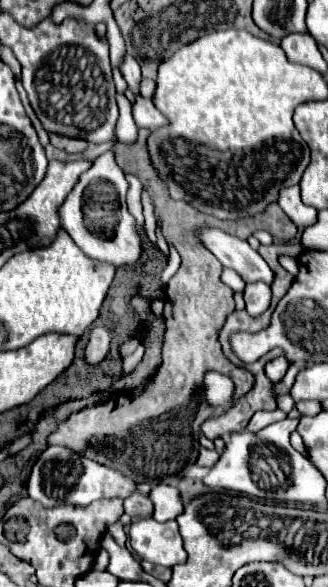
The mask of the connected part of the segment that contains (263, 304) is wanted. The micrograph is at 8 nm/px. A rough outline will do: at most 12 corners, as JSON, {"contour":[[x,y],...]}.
{"contour":[[245,286],[245,310],[259,316],[269,308],[271,286]]}

